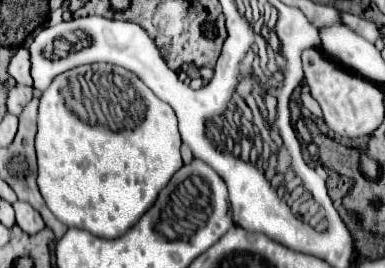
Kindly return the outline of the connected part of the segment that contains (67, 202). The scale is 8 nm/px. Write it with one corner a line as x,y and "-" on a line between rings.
63,75
57,77
57,79
43,91
43,95
39,97
37,135
35,135
35,151
37,151
37,167
39,167
39,175
37,175
39,191
41,191
43,199
45,199
47,207
51,209
51,213
53,213
59,221
63,221
67,227
79,227
79,229
85,229
85,231
97,235
97,237
105,237
105,239
121,237
127,229
131,229
131,227
139,221
141,213
145,213
145,209
149,209
149,205
153,205
153,201
157,199
159,189
163,189
163,187
169,183
169,177
183,165
183,161
181,161
181,153
179,153
179,147
181,147
181,135
179,135
179,129
177,129
177,117
175,117
173,109
171,109
167,103
163,103
159,97
155,97
155,95
153,95
153,93
139,81
139,79
133,79
131,85
133,85
137,97
141,99
141,103
139,103
141,109
135,111
135,107
133,107
133,113
135,113
135,127
131,127
131,129
121,129
121,131
111,131
111,129
105,127
105,125
89,125
89,123
81,121
77,115
73,115
73,113
65,107
63,97
61,97
61,91
59,91
63,81
65,81

